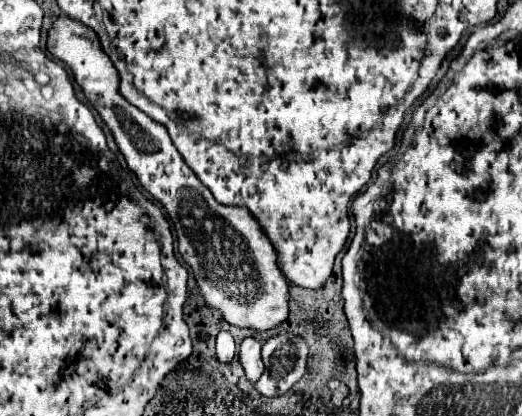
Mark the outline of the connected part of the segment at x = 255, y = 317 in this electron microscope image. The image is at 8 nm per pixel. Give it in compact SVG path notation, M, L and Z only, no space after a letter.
M60 16L48 30L46 50L68 64L86 98L110 128L128 168L138 176L144 190L168 210L178 238L178 252L192 268L204 302L222 312L224 322L238 328L268 332L286 322L290 282L282 274L278 254L262 234L262 226L258 226L250 210L216 202L210 190L182 162L166 128L118 94L118 72L100 48L96 32L82 22Z

